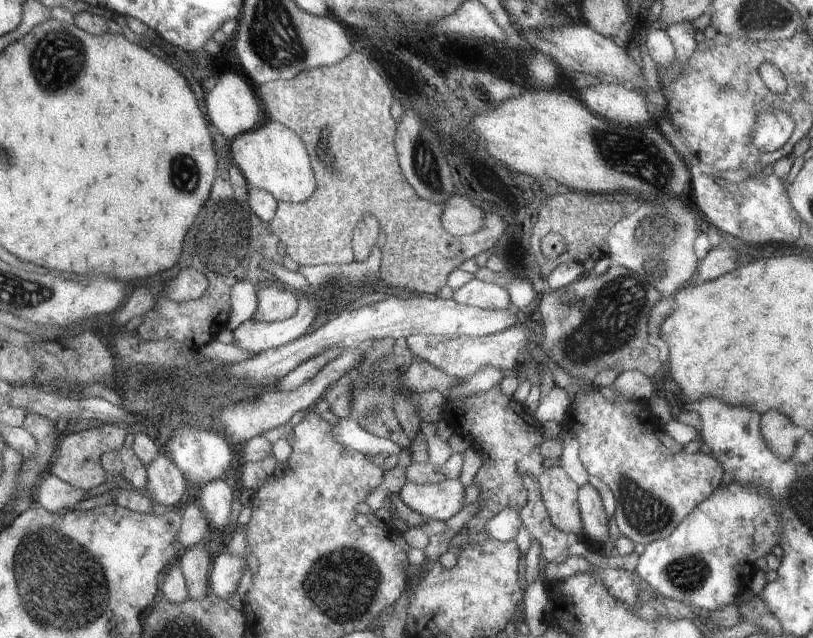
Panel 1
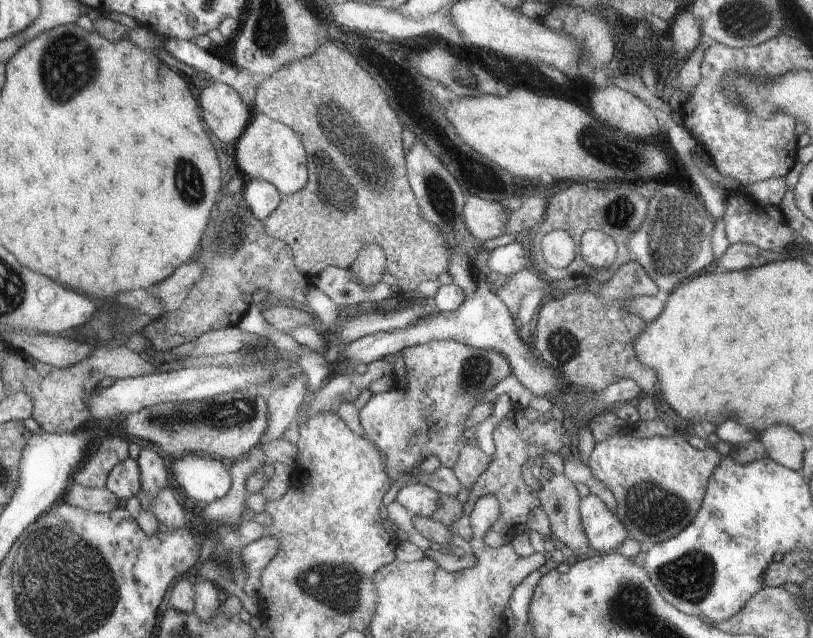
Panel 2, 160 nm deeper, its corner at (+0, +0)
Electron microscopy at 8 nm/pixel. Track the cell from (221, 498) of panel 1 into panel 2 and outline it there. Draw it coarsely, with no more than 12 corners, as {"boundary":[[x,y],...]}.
{"boundary":[[202,453],[178,456],[172,481],[205,506],[226,496],[230,473]]}

